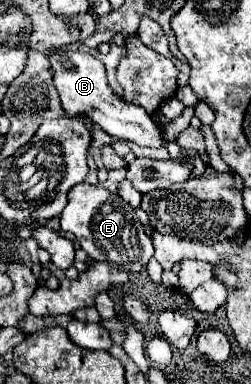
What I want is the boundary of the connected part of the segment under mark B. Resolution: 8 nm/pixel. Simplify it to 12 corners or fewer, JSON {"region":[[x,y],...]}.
{"region":[[90,53],[52,57],[68,115],[110,137],[168,145],[142,107],[110,89]]}

